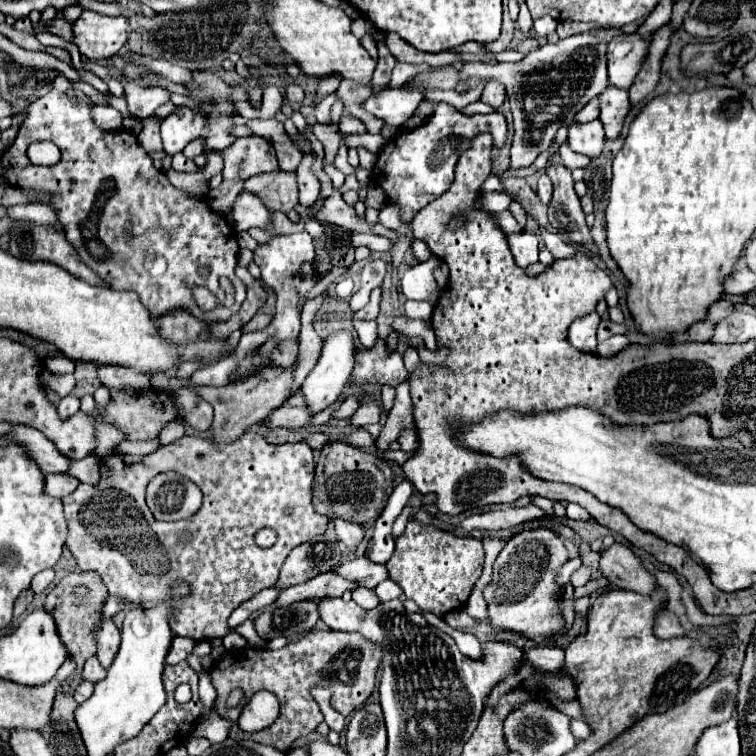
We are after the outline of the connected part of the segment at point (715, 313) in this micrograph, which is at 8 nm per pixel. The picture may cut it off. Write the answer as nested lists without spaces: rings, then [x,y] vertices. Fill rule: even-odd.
[[[723,299],[715,305],[711,305],[709,313],[707,313],[707,321],[713,321],[713,323],[719,323],[721,319],[725,319],[727,315],[733,313],[733,303],[729,299]]]

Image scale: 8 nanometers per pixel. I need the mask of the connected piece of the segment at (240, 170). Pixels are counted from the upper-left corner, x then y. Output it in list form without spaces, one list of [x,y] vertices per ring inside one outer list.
[[[239,137],[223,155],[225,159],[225,169],[223,169],[223,183],[209,193],[207,197],[207,205],[219,213],[219,215],[227,215],[227,211],[231,211],[231,203],[235,201],[235,195],[239,191],[243,191],[243,183],[259,173],[267,173],[267,171],[275,171],[277,169],[277,159],[275,159],[275,149],[269,141],[261,139],[261,137]]]

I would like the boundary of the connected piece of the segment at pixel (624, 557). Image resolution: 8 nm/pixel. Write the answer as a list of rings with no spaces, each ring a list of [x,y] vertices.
[[[621,543],[611,545],[601,553],[601,571],[611,585],[627,591],[635,591],[639,595],[651,595],[659,587],[655,575],[641,563],[633,551]]]

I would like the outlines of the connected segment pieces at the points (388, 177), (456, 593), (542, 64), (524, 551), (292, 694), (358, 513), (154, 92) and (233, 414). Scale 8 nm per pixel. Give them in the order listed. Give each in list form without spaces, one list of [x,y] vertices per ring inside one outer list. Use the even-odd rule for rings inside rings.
[[[439,103],[433,117],[415,127],[413,131],[405,131],[391,139],[381,153],[377,155],[377,163],[373,167],[371,179],[385,191],[389,203],[401,209],[401,221],[409,223],[413,217],[439,195],[443,195],[453,183],[453,169],[463,151],[471,145],[471,139],[479,133],[491,133],[497,147],[501,147],[507,139],[507,121],[497,111],[491,115],[463,115],[455,111],[447,103]]]
[[[409,521],[405,531],[395,539],[395,553],[387,561],[387,569],[393,581],[397,581],[403,587],[406,598],[413,600],[423,612],[433,613],[439,617],[439,629],[447,631],[465,655],[471,655],[473,659],[481,657],[481,643],[471,633],[459,633],[453,627],[449,627],[441,617],[457,605],[465,605],[469,599],[471,589],[475,587],[477,579],[481,577],[485,561],[483,543],[475,537],[457,537],[453,533],[447,533],[443,529],[437,529],[435,525],[425,525],[419,535],[415,535],[415,521]]]
[[[595,31],[577,33],[567,39],[559,39],[555,45],[547,43],[517,63],[465,63],[461,73],[449,65],[435,69],[429,75],[417,75],[411,87],[455,89],[459,81],[475,87],[479,81],[487,83],[489,79],[505,85],[511,103],[515,135],[509,149],[510,169],[528,167],[539,153],[549,149],[561,125],[571,123],[579,109],[609,87],[607,43],[597,39]]]
[[[533,529],[533,531],[523,531],[519,535],[515,535],[499,553],[499,557],[493,563],[493,581],[483,589],[483,597],[487,603],[487,621],[493,629],[499,631],[513,631],[519,633],[527,639],[533,641],[545,641],[549,639],[553,633],[557,633],[565,621],[561,615],[553,615],[553,609],[559,605],[559,595],[561,595],[561,587],[555,583],[555,571],[567,561],[569,551],[563,545],[563,539],[559,535],[555,535],[551,529]]]
[[[309,631],[301,641],[289,643],[279,651],[271,649],[251,649],[245,647],[241,651],[225,653],[223,657],[229,657],[227,663],[217,663],[217,667],[211,671],[213,685],[217,689],[217,711],[221,717],[229,719],[233,723],[229,737],[233,739],[253,739],[259,743],[267,743],[277,747],[281,753],[289,753],[291,745],[299,737],[307,737],[317,729],[317,725],[323,721],[323,713],[315,699],[311,697],[309,689],[313,685],[323,685],[333,691],[331,707],[339,711],[341,715],[349,717],[355,709],[363,707],[373,693],[375,687],[375,675],[381,665],[381,647],[369,639],[365,639],[359,633],[335,633],[335,631]],[[233,689],[243,691],[243,699],[239,705],[229,707],[227,697]],[[261,689],[267,689],[277,695],[281,703],[281,715],[279,719],[257,733],[245,733],[237,727],[239,713],[243,705]]]
[[[341,441],[327,443],[323,447],[319,463],[317,463],[315,479],[325,483],[327,493],[341,493],[335,497],[335,503],[321,501],[315,495],[315,501],[313,501],[315,509],[319,513],[327,515],[329,519],[343,517],[343,519],[355,521],[359,525],[363,525],[367,521],[375,521],[379,517],[379,513],[383,511],[383,507],[387,505],[387,499],[393,491],[393,471],[391,471],[391,465],[387,461],[377,459],[375,455],[369,455],[369,453],[365,453],[357,447],[345,445]]]
[[[107,65],[107,69],[111,71],[111,75],[123,83],[125,93],[127,93],[127,109],[133,117],[137,119],[147,119],[155,113],[155,109],[163,103],[169,101],[169,91],[161,89],[161,87],[145,87],[139,81],[129,81],[123,75],[119,75],[119,71],[115,71],[115,67]]]
[[[267,367],[243,381],[235,381],[225,387],[195,387],[199,397],[207,399],[215,409],[215,417],[211,425],[213,441],[217,445],[227,445],[227,443],[237,441],[251,425],[263,421],[275,407],[279,407],[289,397],[291,383],[293,383],[293,369],[269,369]]]

